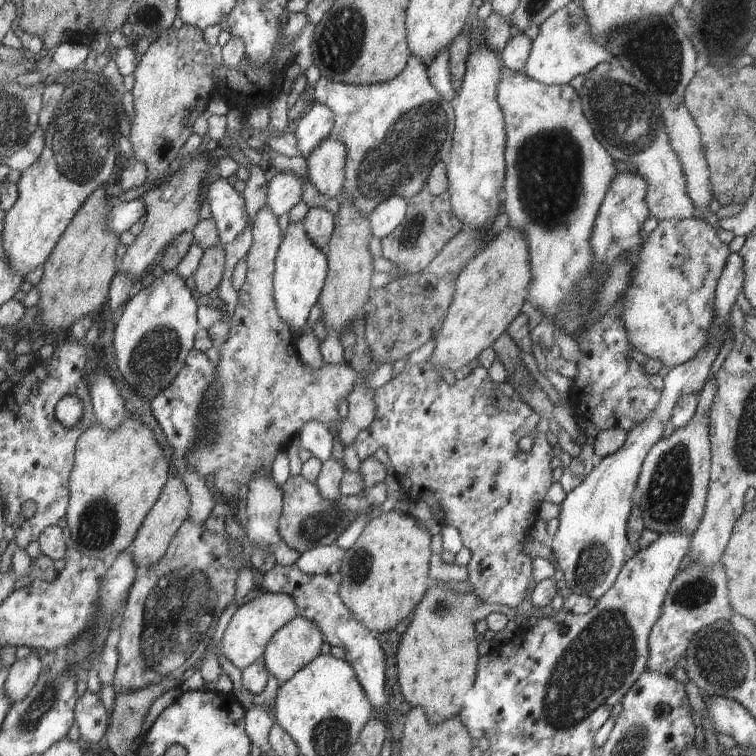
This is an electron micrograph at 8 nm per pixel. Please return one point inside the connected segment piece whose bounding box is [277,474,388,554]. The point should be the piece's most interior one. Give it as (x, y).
(307, 520)

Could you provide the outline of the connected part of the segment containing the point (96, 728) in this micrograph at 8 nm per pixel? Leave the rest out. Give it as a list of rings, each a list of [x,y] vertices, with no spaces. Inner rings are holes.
[[[87,690],[82,697],[77,698],[73,712],[80,731],[80,739],[89,746],[98,744],[106,735],[108,720],[98,694]]]

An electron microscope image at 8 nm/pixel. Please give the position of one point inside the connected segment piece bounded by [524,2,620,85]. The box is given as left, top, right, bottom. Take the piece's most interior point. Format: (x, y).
(565, 48)

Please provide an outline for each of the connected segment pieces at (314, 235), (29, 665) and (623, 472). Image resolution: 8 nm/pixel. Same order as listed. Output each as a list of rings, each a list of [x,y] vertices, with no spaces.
[[[324,207],[310,208],[301,221],[307,238],[320,250],[326,250],[335,224],[333,215]]]
[[[32,652],[23,660],[17,660],[7,670],[7,680],[3,688],[10,704],[22,702],[34,688],[44,670],[45,659],[38,658],[34,653]]]
[[[738,253],[728,256],[716,288],[715,326],[707,348],[698,352],[689,362],[677,365],[666,374],[659,404],[650,417],[631,429],[622,449],[602,459],[582,484],[567,494],[565,502],[560,505],[559,528],[549,544],[556,560],[554,564],[560,565],[566,587],[573,594],[586,596],[597,602],[616,583],[626,562],[626,550],[630,548],[627,522],[634,506],[632,493],[637,487],[642,464],[648,452],[663,438],[665,426],[670,421],[676,404],[684,396],[697,396],[704,389],[712,363],[724,342],[731,308],[738,294],[743,291],[743,265],[743,259]]]

